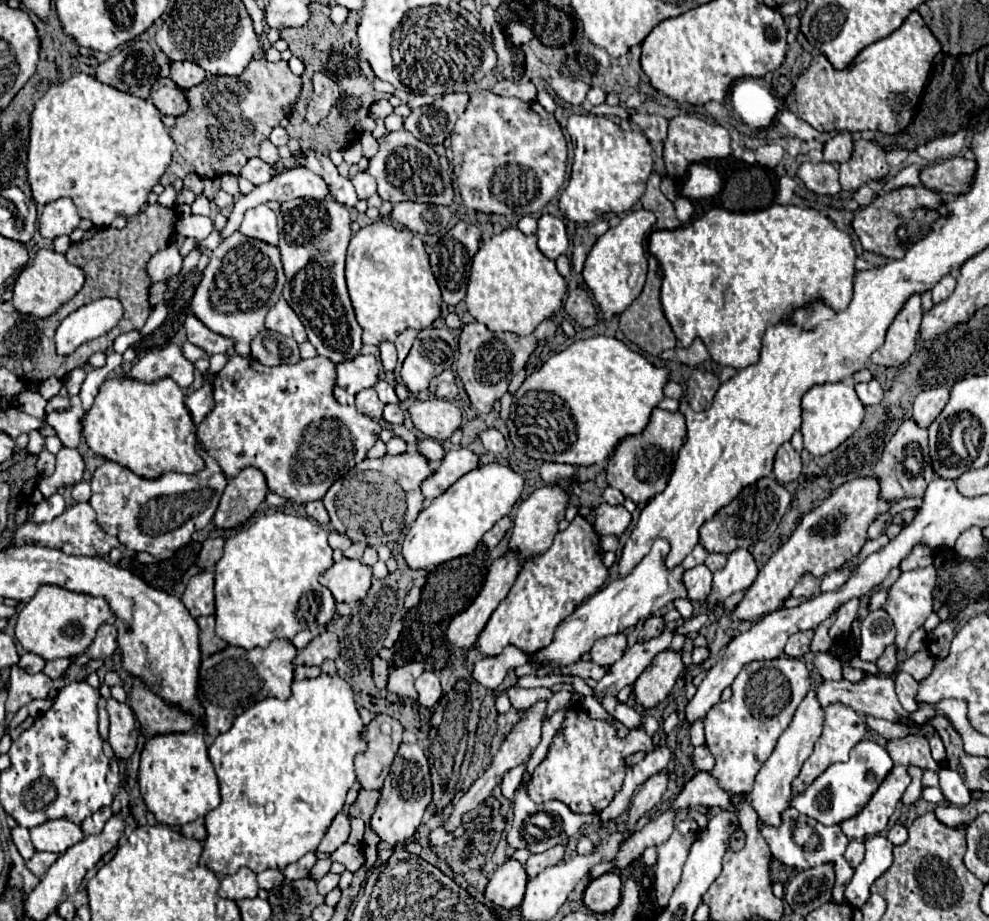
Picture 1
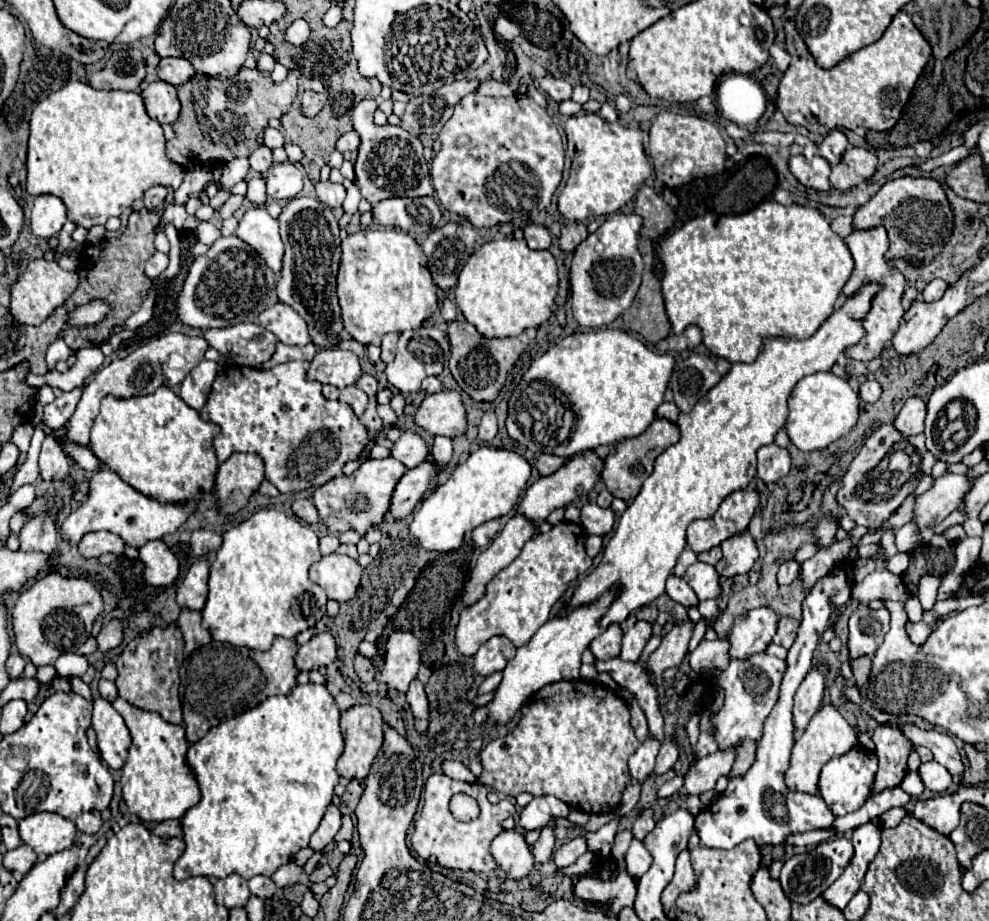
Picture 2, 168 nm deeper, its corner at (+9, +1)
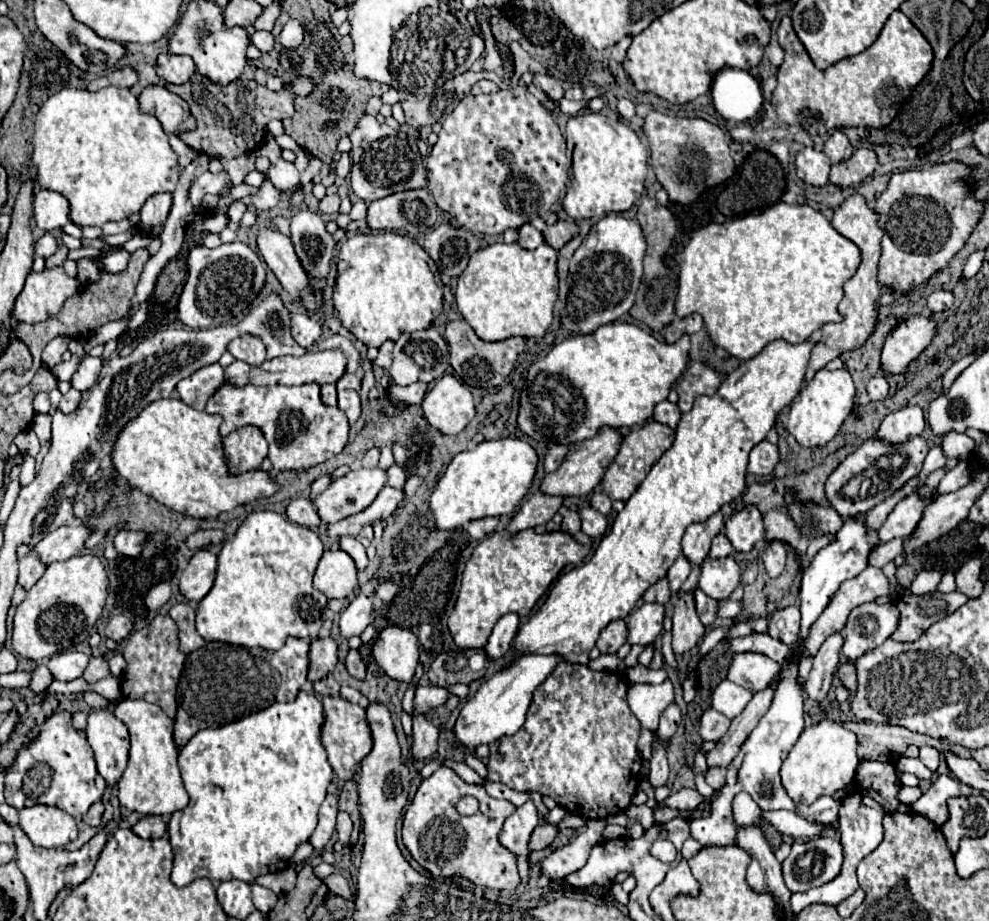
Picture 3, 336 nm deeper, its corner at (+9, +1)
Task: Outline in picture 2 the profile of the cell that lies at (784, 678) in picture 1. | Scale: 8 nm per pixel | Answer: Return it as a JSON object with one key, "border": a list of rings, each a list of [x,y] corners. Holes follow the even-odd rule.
{"border":[[[755,653],[749,659],[733,659],[731,665],[719,675],[719,687],[725,691],[725,703],[715,715],[715,739],[719,749],[729,749],[737,741],[743,745],[737,751],[737,761],[731,769],[731,777],[743,775],[755,761],[755,741],[761,737],[763,723],[777,701],[777,689],[785,673],[785,661],[767,653]]]}

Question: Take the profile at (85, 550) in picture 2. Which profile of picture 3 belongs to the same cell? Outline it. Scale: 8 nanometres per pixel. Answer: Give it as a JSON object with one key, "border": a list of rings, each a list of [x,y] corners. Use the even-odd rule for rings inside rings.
{"border":[[[119,531],[115,537],[113,537],[113,547],[125,555],[125,557],[139,557],[141,549],[143,549],[143,543],[145,543],[147,535],[145,533],[135,533],[135,531]]]}

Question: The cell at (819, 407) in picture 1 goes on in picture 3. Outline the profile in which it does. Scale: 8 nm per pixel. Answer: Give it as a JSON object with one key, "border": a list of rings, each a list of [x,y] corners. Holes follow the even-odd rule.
{"border":[[[821,369],[815,373],[815,377],[801,389],[799,397],[793,401],[787,431],[797,439],[801,447],[827,445],[839,433],[845,419],[851,415],[853,401],[855,401],[855,385],[849,371]]]}

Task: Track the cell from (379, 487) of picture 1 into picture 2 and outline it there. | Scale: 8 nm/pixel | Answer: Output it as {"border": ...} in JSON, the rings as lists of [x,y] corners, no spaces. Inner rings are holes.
{"border":[[[393,457],[367,459],[349,477],[341,475],[341,477],[327,481],[325,485],[317,487],[313,493],[313,503],[319,511],[321,521],[327,525],[329,531],[343,533],[347,529],[355,529],[357,533],[363,535],[367,531],[367,527],[383,521],[383,517],[389,509],[391,493],[405,471],[407,471],[405,465]]]}

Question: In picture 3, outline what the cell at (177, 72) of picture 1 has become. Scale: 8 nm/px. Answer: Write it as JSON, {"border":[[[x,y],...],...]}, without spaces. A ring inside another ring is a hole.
{"border":[[[167,53],[167,55],[159,55],[157,59],[157,75],[167,83],[175,83],[175,85],[187,83],[193,73],[195,73],[195,63],[187,55]]]}

